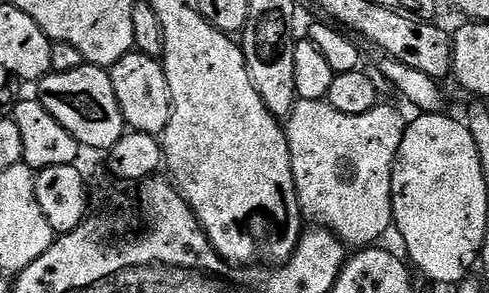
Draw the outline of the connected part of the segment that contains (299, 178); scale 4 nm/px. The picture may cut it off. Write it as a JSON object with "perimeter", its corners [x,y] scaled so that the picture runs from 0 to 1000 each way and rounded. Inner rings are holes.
{"perimeter":[[[609,338],[603,348],[601,365],[593,375],[589,403],[581,420],[581,444],[585,454],[585,478],[589,481],[589,509],[593,512],[593,532],[597,536],[597,604],[605,618],[605,659],[609,662],[609,693],[618,706],[618,730],[628,751],[644,747],[648,771],[652,778],[677,788],[679,799],[691,805],[699,819],[701,833],[714,836],[724,850],[746,850],[759,836],[771,833],[775,826],[773,812],[787,795],[789,785],[800,785],[806,754],[806,703],[802,700],[802,590],[806,587],[806,549],[804,539],[791,536],[791,543],[781,543],[781,375],[779,362],[763,365],[753,386],[695,386],[695,372],[687,372],[671,345],[661,345],[648,338],[646,345],[630,345],[628,338]]]}

